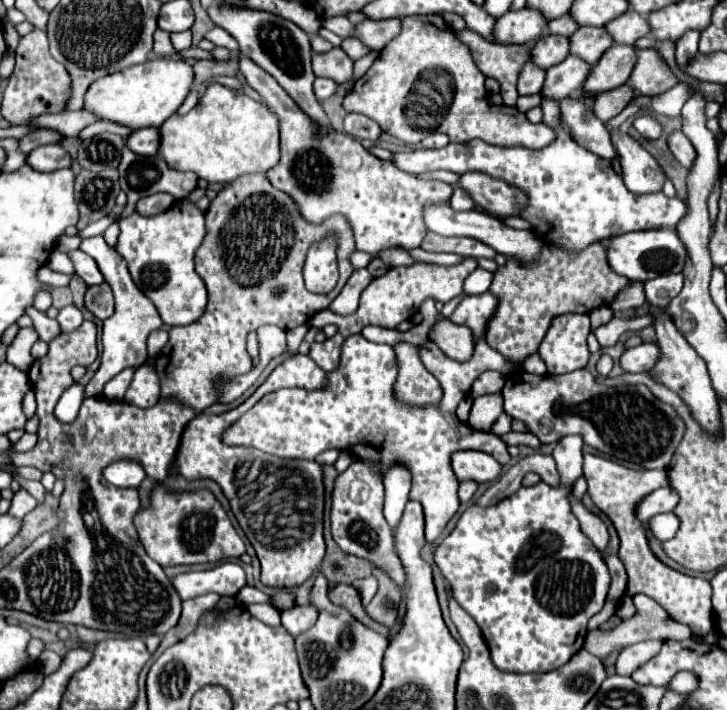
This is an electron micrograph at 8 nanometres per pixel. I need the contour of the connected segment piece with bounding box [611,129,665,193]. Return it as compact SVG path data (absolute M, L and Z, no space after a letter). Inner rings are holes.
M619 129L611 131L611 141L621 159L621 167L627 167L627 171L623 171L623 181L627 189L633 193L661 191L665 175L657 159L647 153L633 137Z

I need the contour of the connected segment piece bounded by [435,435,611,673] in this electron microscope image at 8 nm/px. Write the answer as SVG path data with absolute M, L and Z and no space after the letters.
M567 435L555 445L553 457L561 473L561 487L551 487L541 481L531 487L521 487L493 507L483 509L475 503L469 505L435 553L435 561L449 581L453 597L481 627L491 659L501 671L547 673L565 665L581 649L577 641L585 639L587 621L597 615L605 603L611 583L609 569L599 549L585 537L577 517L571 513L567 501L569 487L565 487L583 473L583 445L581 435Z

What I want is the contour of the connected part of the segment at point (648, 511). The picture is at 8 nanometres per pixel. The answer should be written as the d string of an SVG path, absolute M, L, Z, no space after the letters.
M671 487L657 489L657 491L653 491L651 495L647 495L647 497L639 503L639 507L637 507L637 517L639 517L643 523L647 523L653 515L673 511L677 503L679 503L677 491L673 491Z

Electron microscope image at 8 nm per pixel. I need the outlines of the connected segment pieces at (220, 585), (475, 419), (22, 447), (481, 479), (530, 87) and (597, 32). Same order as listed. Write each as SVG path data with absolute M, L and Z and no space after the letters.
M223 563L209 571L191 571L173 579L181 599L193 599L203 593L219 593L235 597L245 587L245 571L237 563Z
M501 393L483 395L473 401L473 407L469 411L469 425L473 429L489 429L497 417L503 413L503 397Z
M25 433L17 443L13 443L11 445L11 451L13 453L21 453L21 451L29 451L31 447L35 446L35 438L36 435L29 435L29 433Z
M457 451L453 455L453 471L459 482L472 479L477 483L487 483L495 481L501 475L501 465L491 455L481 451L467 451L467 455Z
M531 55L525 61L525 67L521 67L521 75L517 79L517 91L519 95L531 95L531 93L539 93L545 81L545 71L541 67L537 67L531 59Z
M579 27L571 37L571 55L595 65L601 55L613 45L613 37L603 27Z

